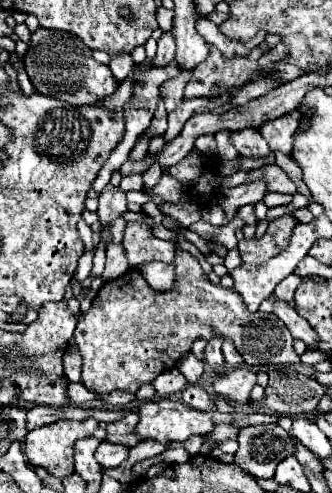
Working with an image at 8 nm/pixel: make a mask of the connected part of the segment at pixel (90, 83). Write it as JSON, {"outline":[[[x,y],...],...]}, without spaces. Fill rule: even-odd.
{"outline":[[[37,29],[31,35],[29,51],[25,53],[25,69],[37,91],[43,95],[53,95],[61,101],[69,101],[71,105],[95,105],[99,99],[115,93],[119,85],[111,69],[97,63],[91,55],[91,49],[87,49],[79,39],[63,37],[61,33],[45,29]],[[61,45],[65,49],[61,49]]]}

